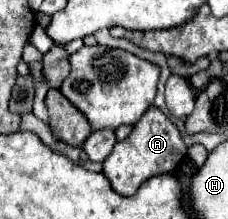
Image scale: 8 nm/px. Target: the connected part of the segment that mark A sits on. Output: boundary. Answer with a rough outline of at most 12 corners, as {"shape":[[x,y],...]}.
{"shape":[[151,106],[103,162],[113,190],[133,196],[171,172],[185,144]]}

